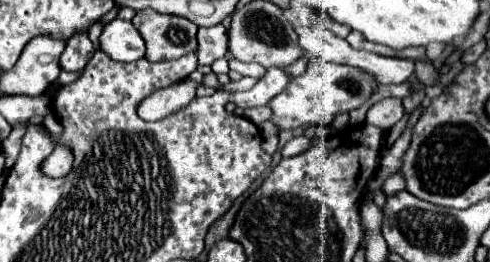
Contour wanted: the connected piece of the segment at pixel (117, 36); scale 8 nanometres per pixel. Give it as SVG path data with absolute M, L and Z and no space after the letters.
M113 19L99 37L101 49L115 61L139 61L145 57L145 41L131 21Z

